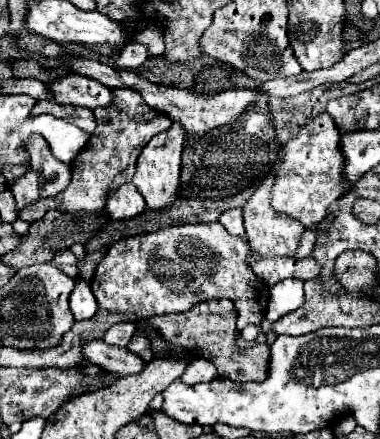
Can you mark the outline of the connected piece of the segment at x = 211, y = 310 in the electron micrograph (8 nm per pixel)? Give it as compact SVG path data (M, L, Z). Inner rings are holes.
M205 300L197 306L193 306L189 312L181 314L165 314L149 320L141 320L139 328L153 326L157 328L163 338L175 346L183 346L191 354L199 354L205 360L215 362L215 368L219 376L225 376L229 380L237 382L263 382L267 378L269 370L269 346L257 344L251 350L241 350L235 344L235 322L237 322L237 310L231 300Z

